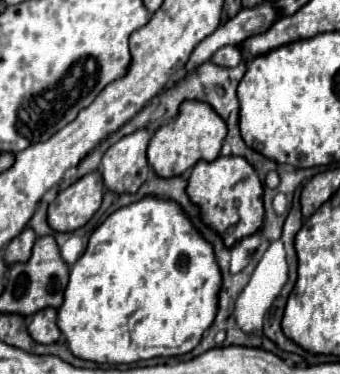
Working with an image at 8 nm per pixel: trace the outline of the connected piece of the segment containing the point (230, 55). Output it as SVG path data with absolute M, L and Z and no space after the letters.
M225 45L225 47L217 49L217 53L211 57L211 61L215 65L223 65L223 67L237 67L241 61L241 49L239 49L239 45Z

